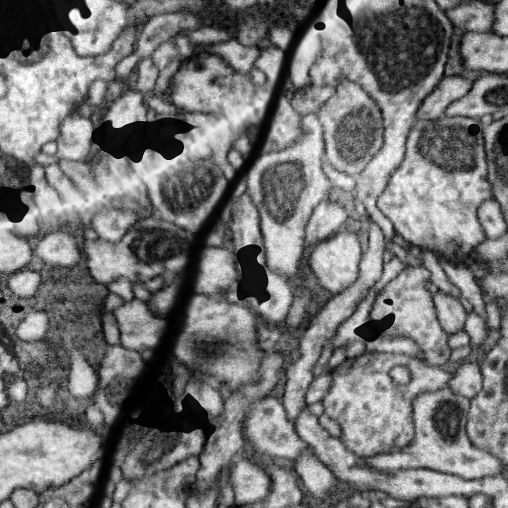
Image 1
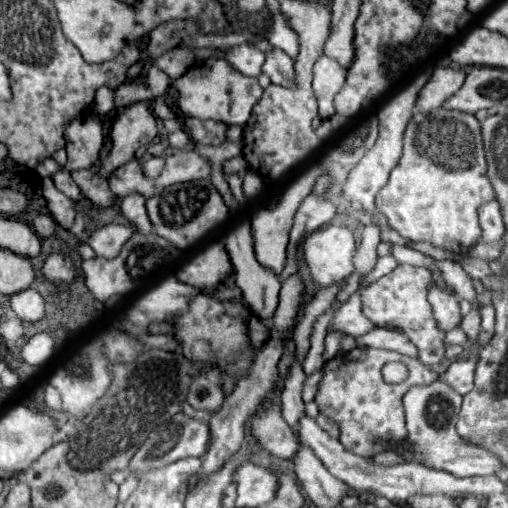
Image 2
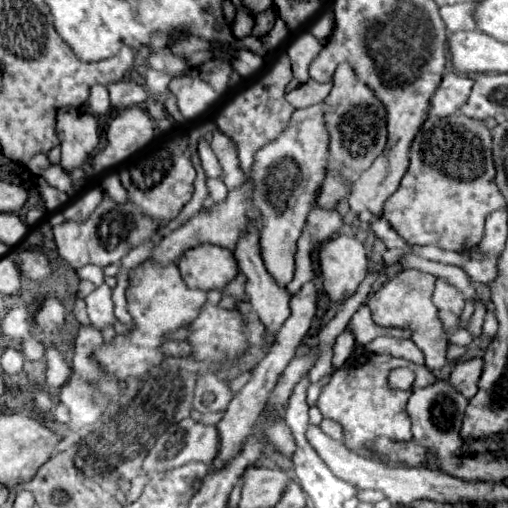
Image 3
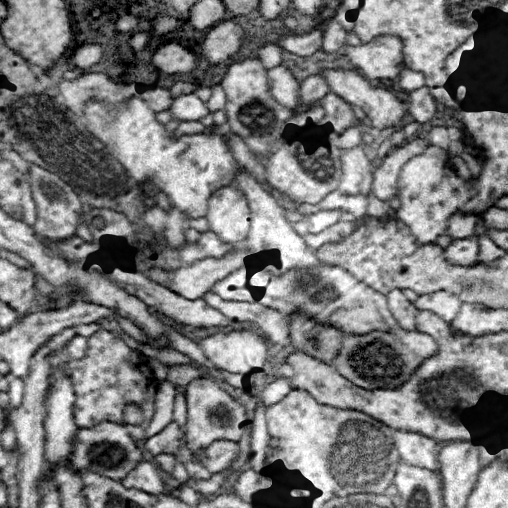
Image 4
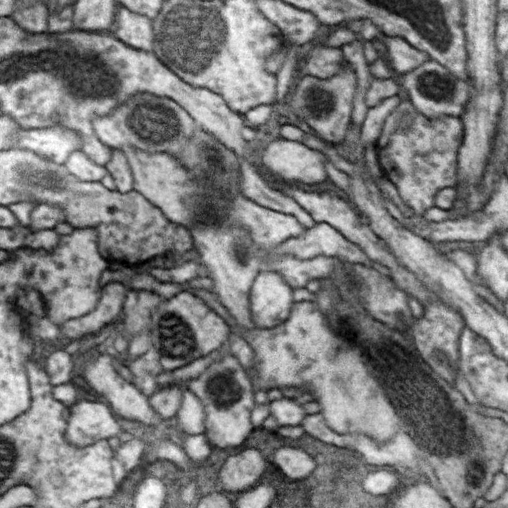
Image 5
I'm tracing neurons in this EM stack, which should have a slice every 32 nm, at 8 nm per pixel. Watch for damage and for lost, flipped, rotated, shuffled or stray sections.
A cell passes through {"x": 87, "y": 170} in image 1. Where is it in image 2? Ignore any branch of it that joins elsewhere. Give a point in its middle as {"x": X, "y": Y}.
{"x": 100, "y": 193}

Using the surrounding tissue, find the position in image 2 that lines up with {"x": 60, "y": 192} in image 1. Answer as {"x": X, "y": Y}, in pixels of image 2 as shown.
{"x": 71, "y": 199}

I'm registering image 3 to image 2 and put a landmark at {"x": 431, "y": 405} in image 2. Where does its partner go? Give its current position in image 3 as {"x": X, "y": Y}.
{"x": 436, "y": 409}

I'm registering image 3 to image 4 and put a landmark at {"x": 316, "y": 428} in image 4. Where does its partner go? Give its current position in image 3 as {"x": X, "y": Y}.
{"x": 425, "y": 193}

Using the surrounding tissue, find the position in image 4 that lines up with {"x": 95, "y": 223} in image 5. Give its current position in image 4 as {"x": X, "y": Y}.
{"x": 416, "y": 252}

